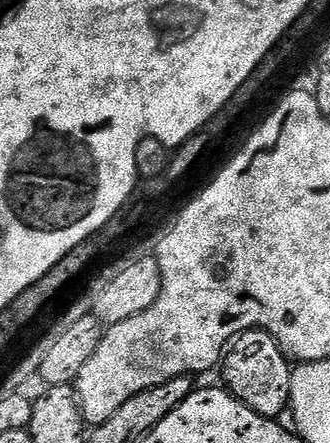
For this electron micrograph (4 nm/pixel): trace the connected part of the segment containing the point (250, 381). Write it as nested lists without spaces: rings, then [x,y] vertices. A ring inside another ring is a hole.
[[[247,330],[230,343],[221,362],[222,385],[230,390],[253,412],[266,418],[278,419],[279,413],[288,409],[291,401],[292,363],[268,330]]]

